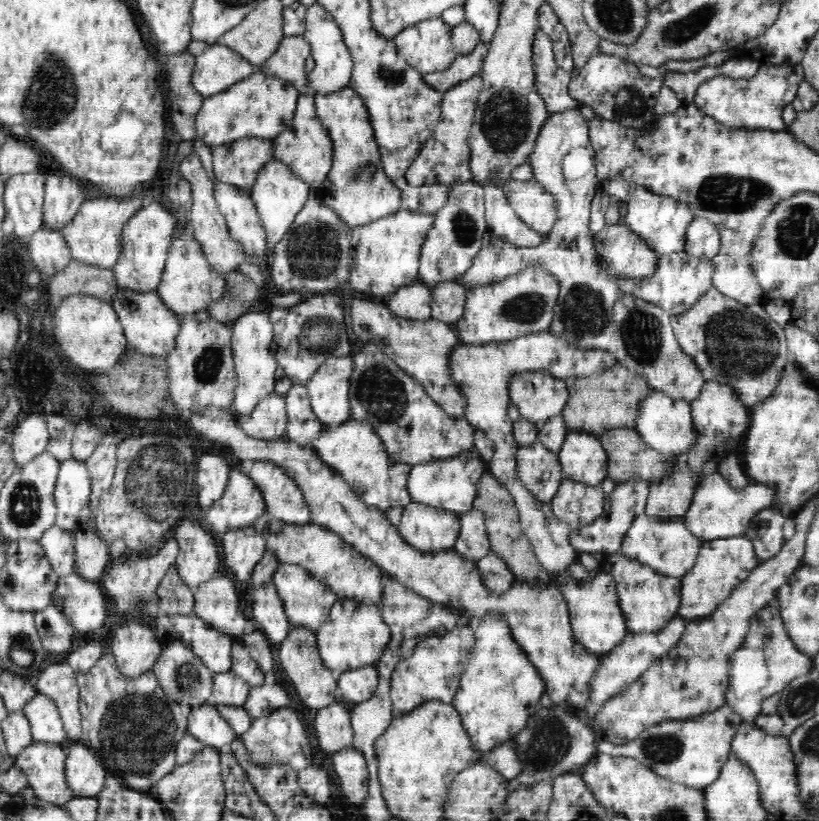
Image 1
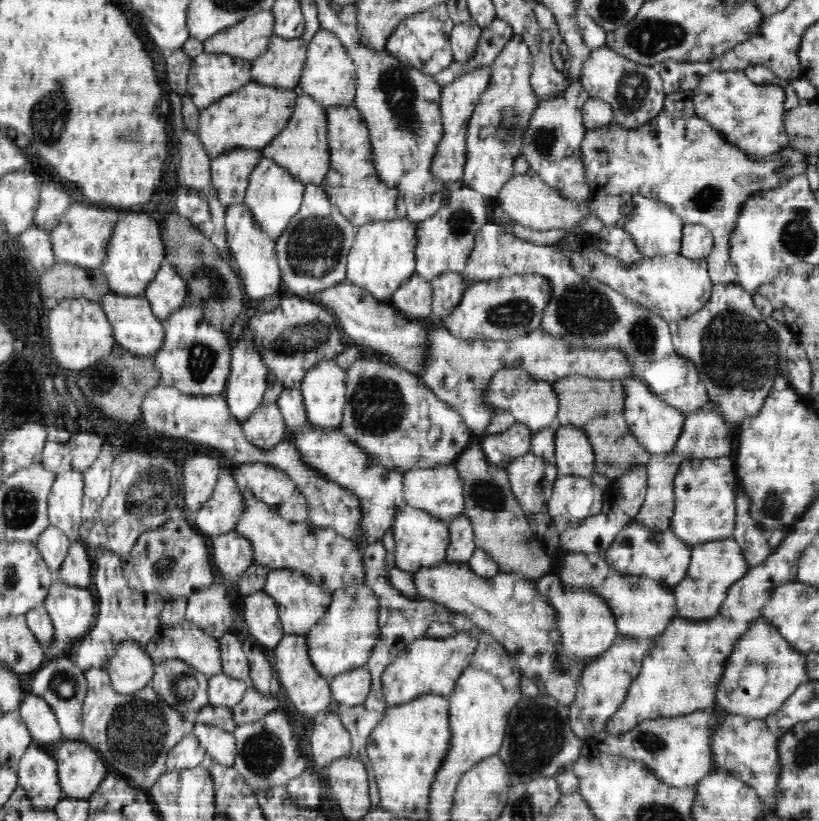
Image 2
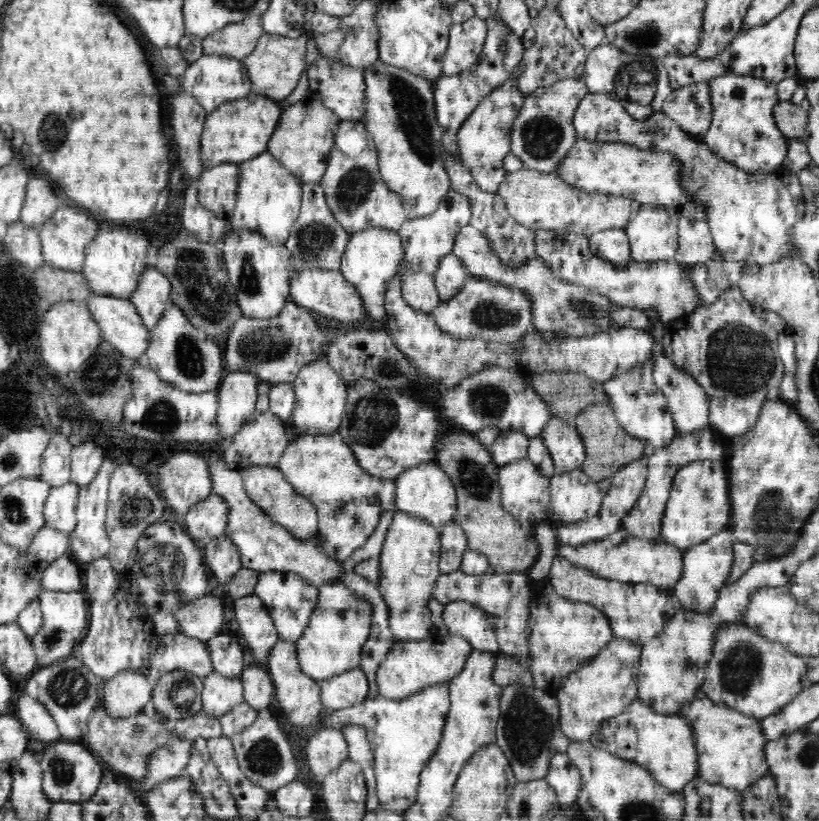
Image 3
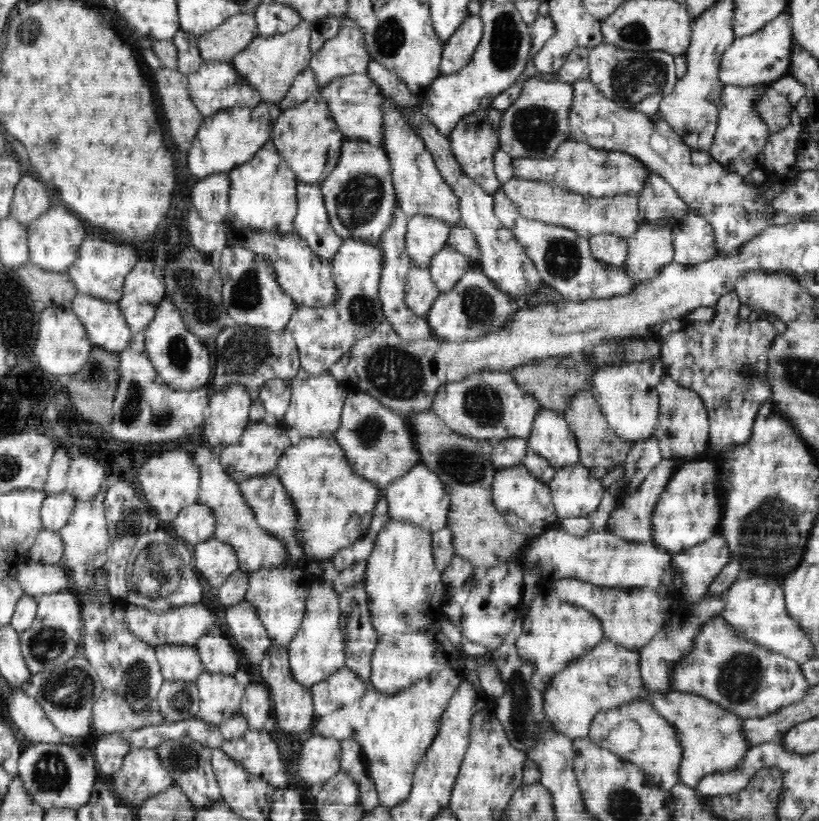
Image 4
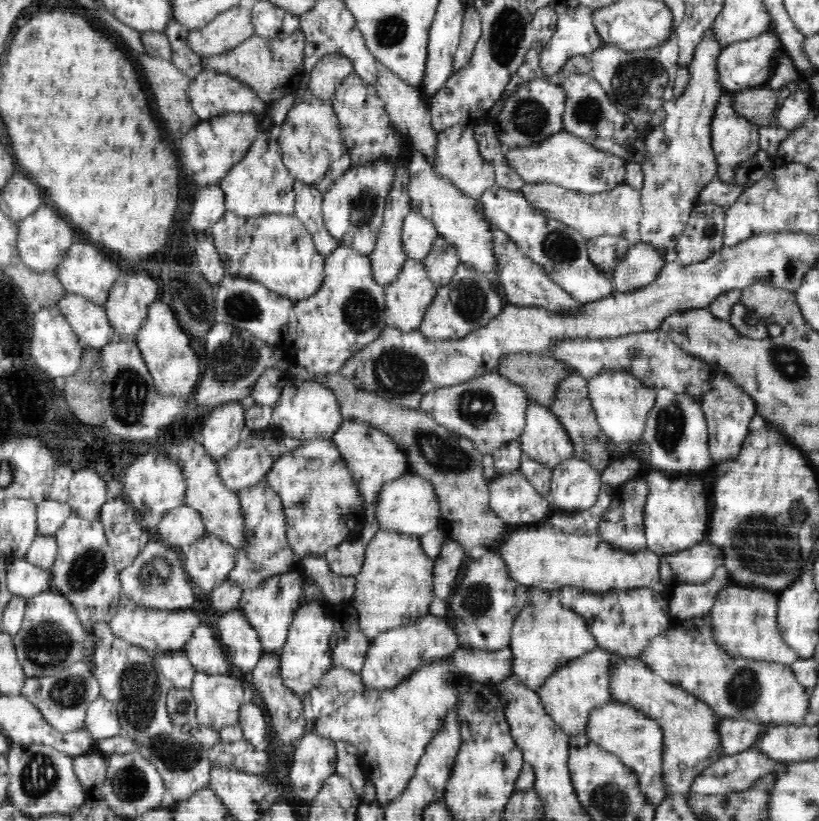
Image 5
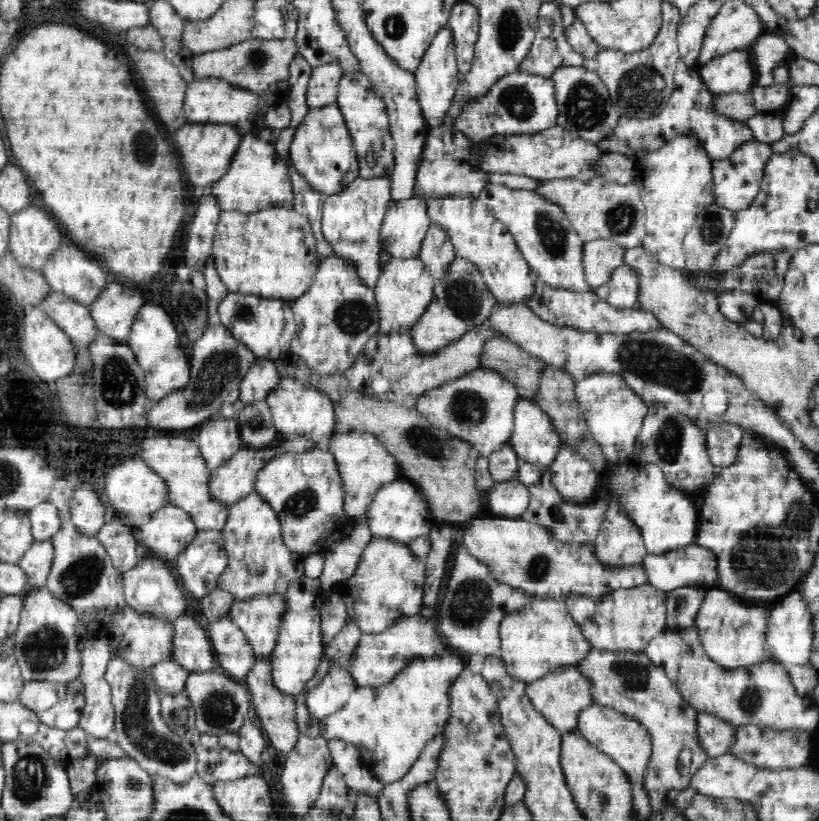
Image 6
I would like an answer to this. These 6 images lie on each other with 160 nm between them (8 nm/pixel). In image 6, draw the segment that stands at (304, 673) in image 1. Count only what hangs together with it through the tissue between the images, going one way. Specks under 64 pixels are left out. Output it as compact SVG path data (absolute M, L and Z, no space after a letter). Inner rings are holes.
M258 658L246 675L246 687L251 694L251 701L260 718L262 731L266 732L267 740L279 752L290 752L300 738L299 726L296 721L295 699L293 695L284 694L273 684L272 664L269 660Z

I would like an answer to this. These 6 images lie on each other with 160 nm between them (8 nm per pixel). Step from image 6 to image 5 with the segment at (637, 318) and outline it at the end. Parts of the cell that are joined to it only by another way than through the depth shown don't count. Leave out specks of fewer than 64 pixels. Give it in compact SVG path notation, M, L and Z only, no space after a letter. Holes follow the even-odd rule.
M484 215L483 218L487 219L491 233L494 235L495 259L499 260L500 267L499 281L502 283L504 294L511 305L540 306L550 312L562 312L562 310L578 308L579 302L572 299L570 294L560 285L550 280L542 266L537 265L536 262L521 253L520 247L509 237L509 234L502 232L487 216Z

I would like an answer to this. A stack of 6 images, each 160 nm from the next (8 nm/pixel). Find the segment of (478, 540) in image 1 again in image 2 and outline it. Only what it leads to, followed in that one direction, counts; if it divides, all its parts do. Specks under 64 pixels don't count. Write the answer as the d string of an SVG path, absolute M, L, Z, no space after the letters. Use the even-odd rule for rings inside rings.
M462 514L451 521L448 528L449 545L445 560L453 564L468 563L477 549L471 521Z

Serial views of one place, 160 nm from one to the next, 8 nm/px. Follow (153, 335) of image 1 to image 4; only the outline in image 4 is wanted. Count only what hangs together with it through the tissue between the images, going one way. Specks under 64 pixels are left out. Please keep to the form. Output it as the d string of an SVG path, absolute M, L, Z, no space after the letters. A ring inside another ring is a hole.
M78 293L69 305L94 346L114 352L128 348L133 331L116 302L101 301L92 295Z

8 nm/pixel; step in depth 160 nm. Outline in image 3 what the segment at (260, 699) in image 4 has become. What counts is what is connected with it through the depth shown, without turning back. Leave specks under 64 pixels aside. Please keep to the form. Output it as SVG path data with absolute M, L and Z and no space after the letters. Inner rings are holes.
M251 664L241 674L245 701L260 712L274 702L275 688L268 672L260 665Z

